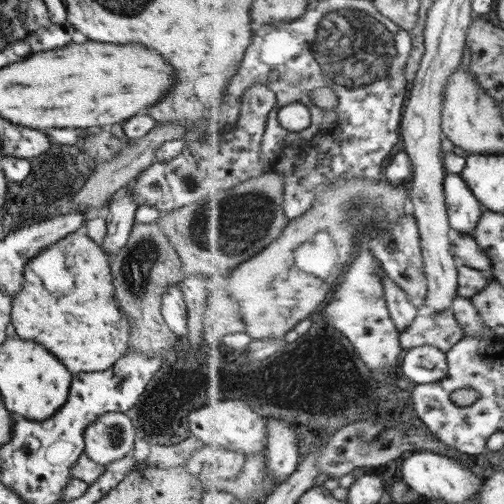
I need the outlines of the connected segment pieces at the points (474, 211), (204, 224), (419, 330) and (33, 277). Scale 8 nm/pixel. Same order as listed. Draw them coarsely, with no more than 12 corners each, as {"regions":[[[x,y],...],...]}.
{"regions":[[[460,174],[444,190],[454,233],[473,236],[483,206]],[[266,172],[155,223],[211,286],[288,227]],[[452,308],[419,312],[400,332],[403,349],[449,353],[465,332]],[[79,229],[24,265],[10,323],[71,375],[125,355],[109,258]]]}

